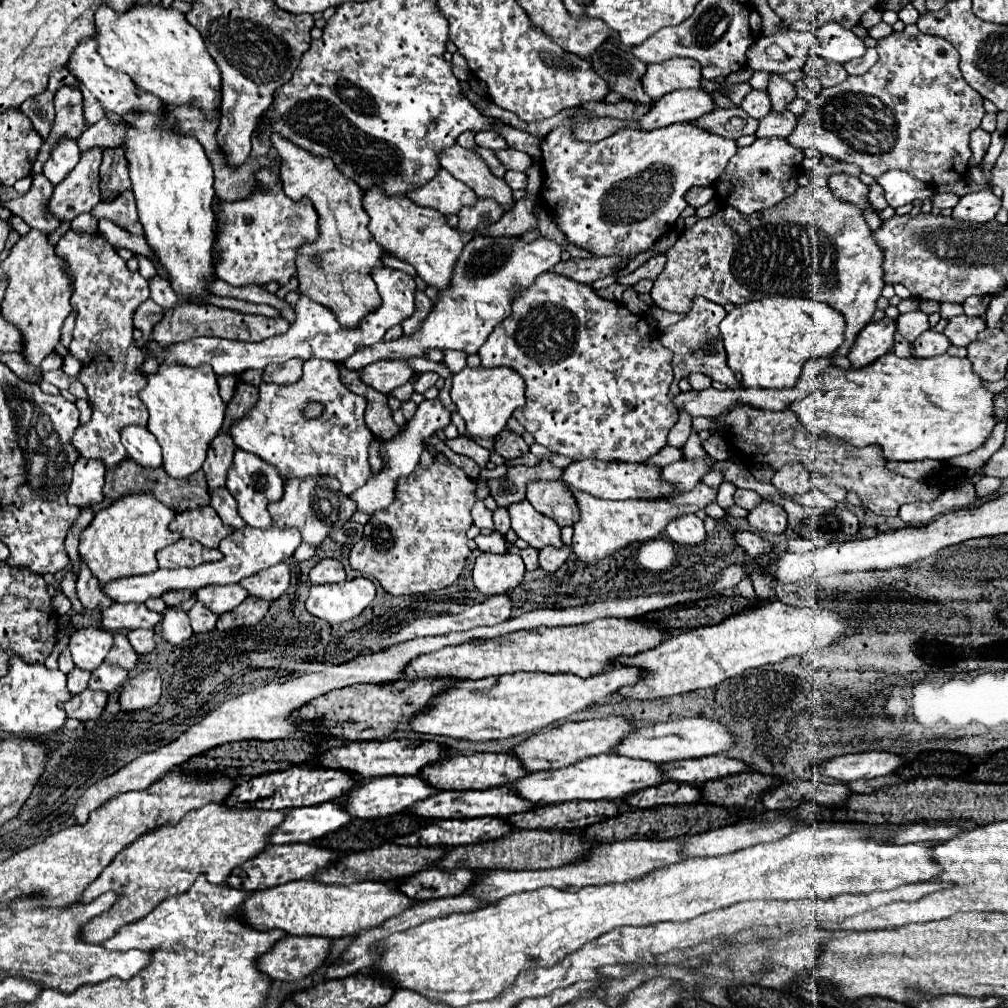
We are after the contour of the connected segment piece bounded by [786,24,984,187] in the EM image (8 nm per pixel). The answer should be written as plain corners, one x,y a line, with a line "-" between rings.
916,24
906,25
906,29
902,33
892,33
888,35
886,39
880,39
878,41
878,47
876,51
880,53
880,59
876,61
876,65
860,75
860,77
854,77
850,75
846,81
838,83
838,87
828,87
828,89
822,89
816,103
814,105
808,105
808,109
804,111
804,115
798,117
798,123
794,127
794,131
786,137
790,145
798,147
798,149
808,149
808,147
814,147
818,149
822,155
828,155
828,157
834,157
842,163
854,163
862,169
862,173
868,173
872,175
874,179
878,179
878,175
890,171
890,169
902,169
910,175
914,175
916,179
932,185
932,187
938,187
938,185
944,185
944,183
952,183
952,181
958,181
962,175
966,175
968,171
968,161
970,161
970,147
968,147
968,139
970,139
970,133
974,129
980,127
980,121
984,117
984,99
978,95
978,91
974,91
964,79
962,79
962,73
960,73
960,57
958,57
958,51
942,37
934,37
934,35
926,35
926,33
920,33

